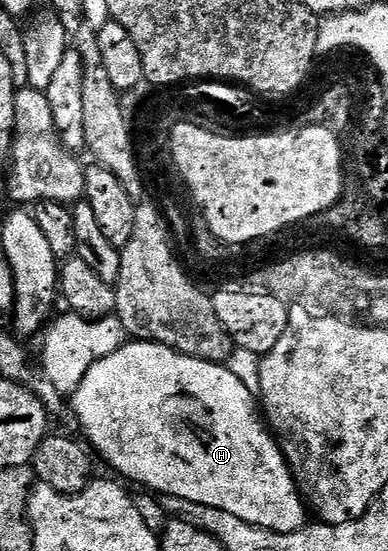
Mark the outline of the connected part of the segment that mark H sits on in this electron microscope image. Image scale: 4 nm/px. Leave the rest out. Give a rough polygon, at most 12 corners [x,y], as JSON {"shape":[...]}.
{"shape":[[131,339],[73,394],[163,497],[292,533],[309,513],[226,364]]}

